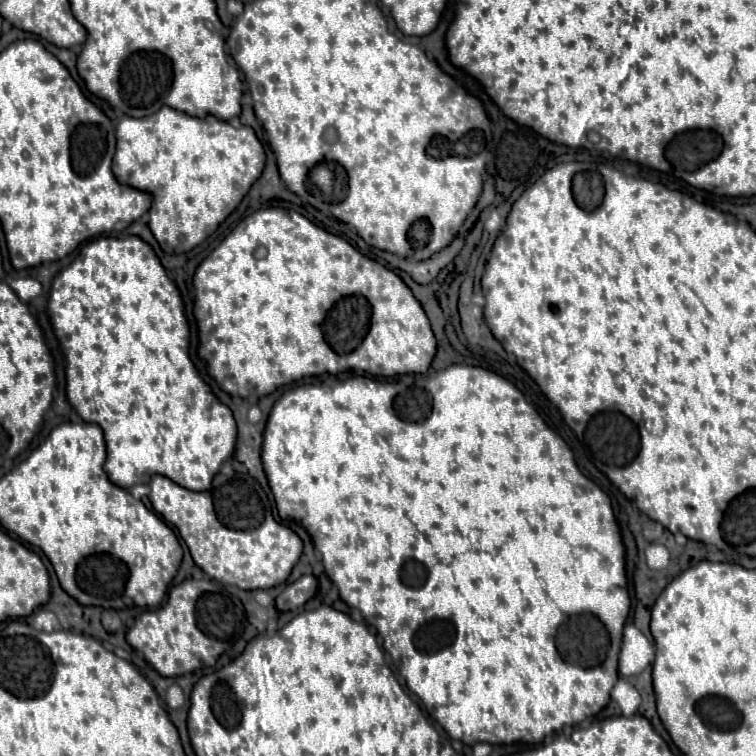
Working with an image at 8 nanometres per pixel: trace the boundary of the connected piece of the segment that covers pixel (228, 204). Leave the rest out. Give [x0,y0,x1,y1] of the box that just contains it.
[113,107,265,253]

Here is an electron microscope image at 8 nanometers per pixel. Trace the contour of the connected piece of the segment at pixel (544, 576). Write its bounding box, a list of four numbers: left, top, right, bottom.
[261,365,629,745]

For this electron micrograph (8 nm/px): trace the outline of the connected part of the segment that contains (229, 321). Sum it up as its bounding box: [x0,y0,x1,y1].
[193,207,435,397]

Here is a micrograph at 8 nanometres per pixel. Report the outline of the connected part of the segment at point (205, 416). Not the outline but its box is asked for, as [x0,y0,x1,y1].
[47,237,237,491]

